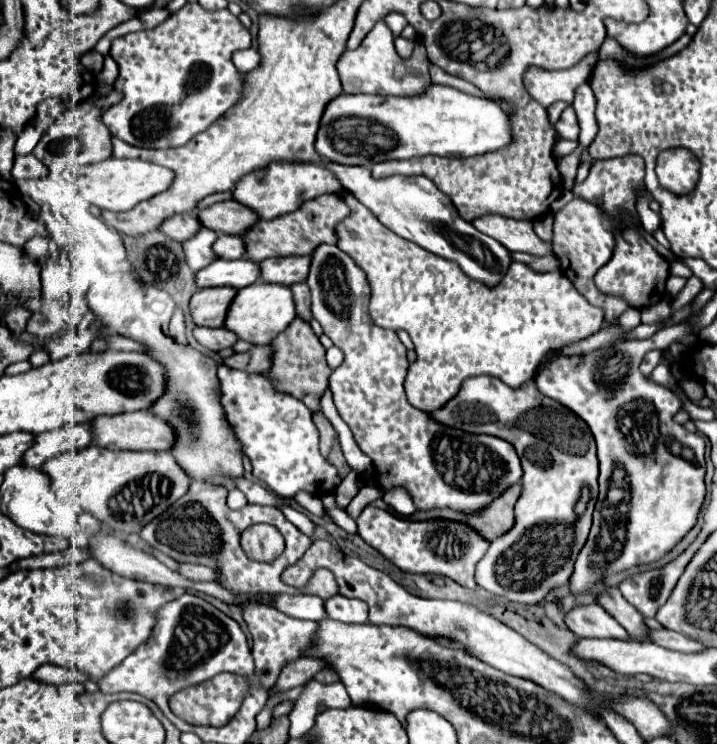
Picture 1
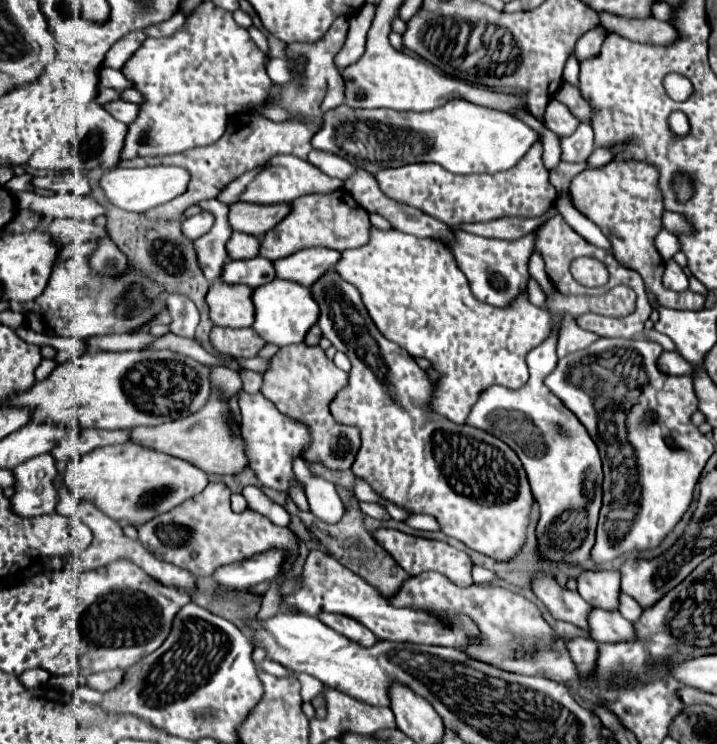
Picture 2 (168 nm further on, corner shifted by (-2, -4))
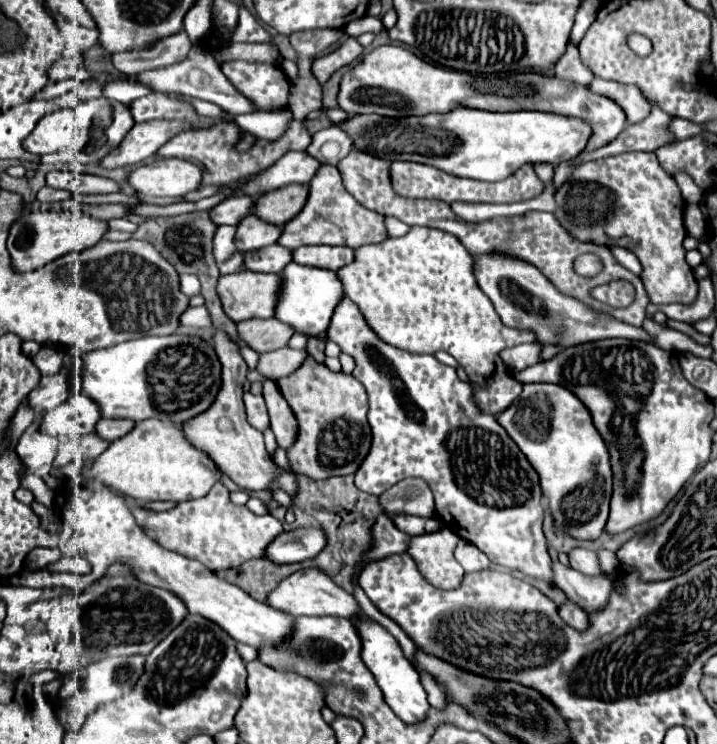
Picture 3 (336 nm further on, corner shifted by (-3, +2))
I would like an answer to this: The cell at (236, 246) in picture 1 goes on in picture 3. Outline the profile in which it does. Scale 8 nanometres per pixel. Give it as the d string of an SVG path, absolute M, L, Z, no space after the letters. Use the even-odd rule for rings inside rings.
M247 215L239 225L237 225L237 237L235 237L235 245L241 253L247 253L251 249L261 249L267 245L277 243L277 239L281 237L283 227L281 225L273 225L263 221L257 215Z

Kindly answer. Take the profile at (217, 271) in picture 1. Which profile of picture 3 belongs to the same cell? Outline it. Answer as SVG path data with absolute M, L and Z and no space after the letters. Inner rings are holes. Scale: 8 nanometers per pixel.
M281 245L253 249L251 253L245 253L245 269L257 273L281 273L289 261L293 261L291 251Z

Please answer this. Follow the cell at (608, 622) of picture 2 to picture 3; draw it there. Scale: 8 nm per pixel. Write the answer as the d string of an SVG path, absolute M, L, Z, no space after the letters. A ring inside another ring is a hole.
M553 561L551 569L555 573L555 585L587 613L593 613L607 603L611 591L611 579L607 575L587 577L559 561Z

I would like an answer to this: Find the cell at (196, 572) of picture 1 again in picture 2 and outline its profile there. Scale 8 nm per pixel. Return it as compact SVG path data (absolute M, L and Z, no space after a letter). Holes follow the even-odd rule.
M266 551L260 555L254 555L250 559L218 567L212 577L232 589L246 589L250 585L256 585L260 581L272 579L280 571L280 563L284 561L284 555L280 551Z

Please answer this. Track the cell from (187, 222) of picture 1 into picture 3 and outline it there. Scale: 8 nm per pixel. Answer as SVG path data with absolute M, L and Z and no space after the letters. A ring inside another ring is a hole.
M233 195L221 201L217 207L211 209L211 217L217 225L239 225L243 217L253 213L255 197L251 195Z

